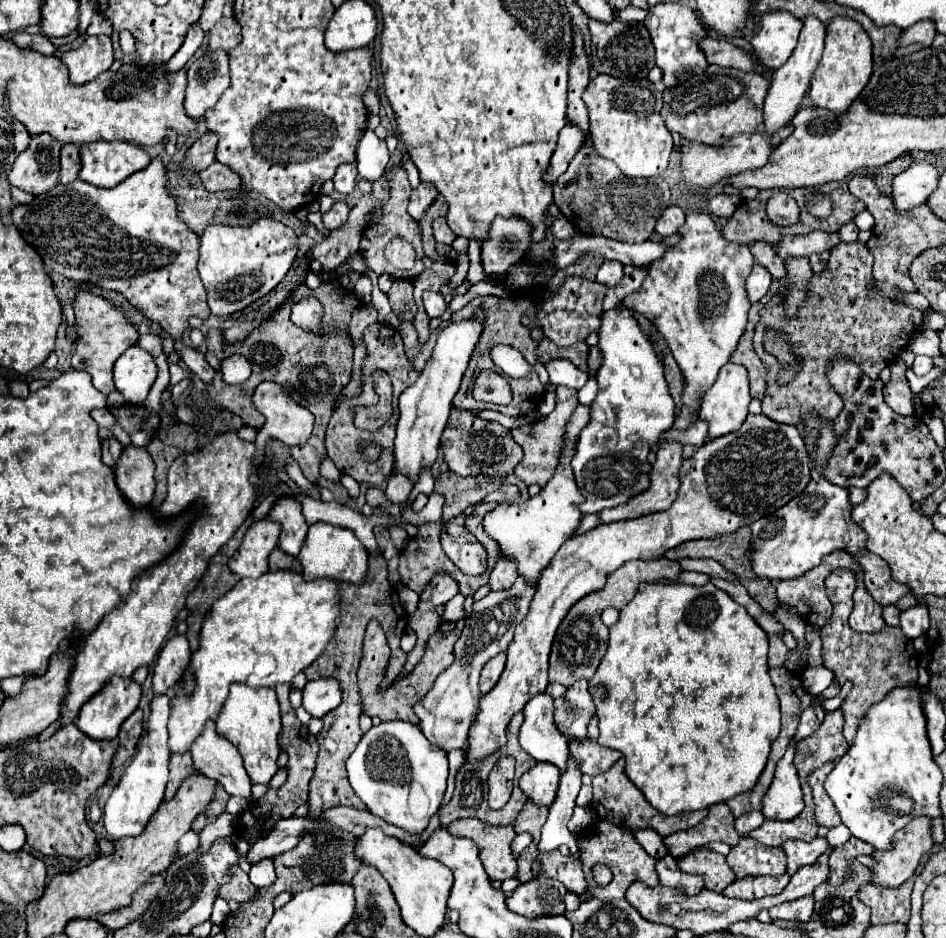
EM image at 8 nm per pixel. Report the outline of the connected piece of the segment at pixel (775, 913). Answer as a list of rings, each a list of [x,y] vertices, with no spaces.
[[[806,896],[794,902],[786,902],[786,904],[778,904],[774,908],[770,908],[770,918],[782,918],[782,920],[800,920],[806,922],[806,918],[810,918],[814,910],[814,898]]]

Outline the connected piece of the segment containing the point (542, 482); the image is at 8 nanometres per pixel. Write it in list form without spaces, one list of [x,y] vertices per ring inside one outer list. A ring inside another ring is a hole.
[[[558,386],[558,402],[552,414],[544,416],[540,422],[530,424],[530,426],[520,426],[516,430],[510,430],[512,438],[522,446],[524,450],[524,458],[522,462],[514,468],[514,474],[526,482],[526,484],[538,484],[538,486],[546,486],[546,482],[552,478],[556,466],[558,466],[558,454],[560,454],[560,446],[562,446],[562,434],[566,428],[566,422],[570,420],[570,414],[574,412],[574,406],[578,406],[578,394],[566,386]]]

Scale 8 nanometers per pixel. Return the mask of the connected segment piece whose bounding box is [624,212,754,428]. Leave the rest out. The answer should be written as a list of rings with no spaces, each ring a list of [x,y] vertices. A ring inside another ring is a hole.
[[[694,212],[686,214],[686,222],[678,228],[680,242],[666,250],[666,254],[652,262],[650,272],[646,280],[642,282],[642,288],[634,296],[626,296],[626,306],[632,306],[640,314],[644,314],[650,322],[656,324],[664,340],[668,342],[684,378],[686,378],[686,394],[682,394],[684,408],[680,416],[674,422],[674,428],[686,428],[690,426],[692,410],[700,406],[700,400],[704,392],[714,384],[714,378],[718,376],[720,368],[728,362],[730,354],[736,350],[736,344],[746,328],[746,318],[750,310],[750,300],[746,298],[744,280],[750,274],[754,266],[754,258],[750,254],[750,248],[746,244],[734,244],[728,242],[722,232],[716,228],[710,214]]]

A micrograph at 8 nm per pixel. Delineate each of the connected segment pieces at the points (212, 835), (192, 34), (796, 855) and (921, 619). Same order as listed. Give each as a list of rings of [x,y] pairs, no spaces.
[[[220,814],[216,820],[208,822],[204,826],[204,830],[200,832],[200,846],[198,850],[202,854],[206,854],[210,850],[210,846],[218,840],[218,838],[226,838],[234,834],[234,826],[236,826],[236,818],[232,814]]]
[[[194,24],[194,26],[190,28],[190,32],[188,32],[184,44],[182,44],[182,48],[176,52],[176,56],[174,56],[170,62],[166,62],[166,64],[168,64],[168,70],[170,70],[170,72],[176,72],[176,70],[184,68],[186,62],[194,56],[194,52],[202,45],[204,37],[205,32],[202,28],[200,28],[198,24]]]
[[[814,838],[812,842],[784,842],[782,850],[786,854],[786,872],[792,876],[798,868],[810,866],[826,848],[826,838]]]
[[[916,604],[908,610],[900,612],[900,628],[908,638],[916,638],[926,634],[926,630],[930,628],[930,618],[928,618],[928,610],[924,604]]]

